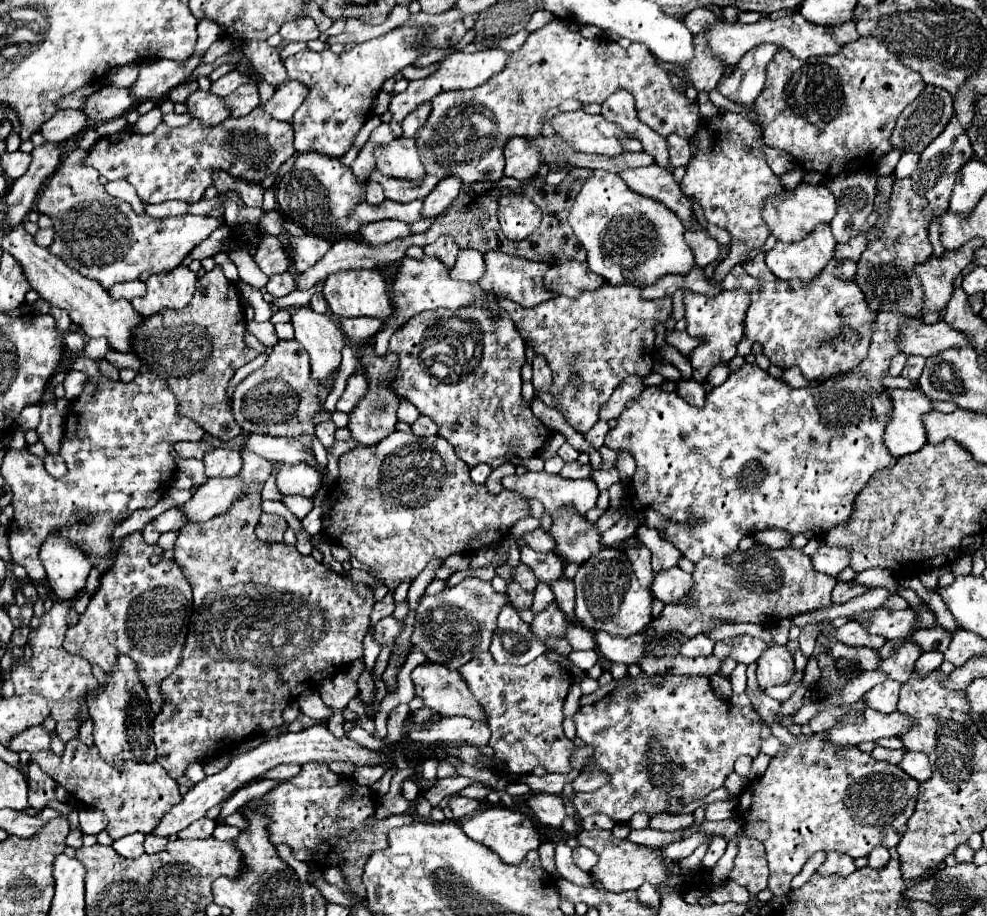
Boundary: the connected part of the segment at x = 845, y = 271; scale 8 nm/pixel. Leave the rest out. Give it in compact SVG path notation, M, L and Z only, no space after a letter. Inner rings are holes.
M844 259L844 261L840 261L836 271L838 271L838 279L852 279L856 275L856 263Z

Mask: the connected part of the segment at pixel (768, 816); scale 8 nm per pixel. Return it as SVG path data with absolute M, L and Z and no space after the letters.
M746 691L748 699L764 719L764 723L772 721L772 735L784 745L784 749L772 757L768 771L764 777L746 785L742 795L738 797L738 813L744 821L766 821L770 825L770 837L764 841L766 859L770 867L768 889L774 895L788 895L792 879L800 873L808 857L816 851L838 851L848 853L850 857L866 857L874 847L896 847L906 831L906 823L914 813L918 799L918 781L908 777L898 765L876 761L870 753L860 751L856 745L852 749L840 749L840 753L832 753L832 745L824 741L824 733L814 735L792 735L784 725L782 717L776 717L780 709L780 701L768 697L764 691L752 693Z

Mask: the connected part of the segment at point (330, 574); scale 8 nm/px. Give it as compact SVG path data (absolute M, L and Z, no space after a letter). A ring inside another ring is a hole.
M256 493L256 497L240 497L240 501L236 501L236 505L232 505L232 509L228 509L228 513L218 515L218 517L204 521L204 523L186 523L178 531L178 539L176 539L176 545L174 545L174 561L184 571L184 575L186 575L186 579L192 587L192 593L194 593L194 625L188 633L188 639L186 639L186 645L184 645L184 655L182 655L178 669L162 681L162 693L166 695L168 701L166 701L162 713L158 713L156 721L154 721L156 763L160 763L172 779L180 779L190 763L196 763L196 761L204 763L206 759L210 759L214 755L230 753L248 735L260 735L260 733L266 733L270 729L282 727L284 725L282 711L294 699L298 699L298 695L302 691L308 691L308 689L316 691L324 679L338 675L344 667L348 667L352 661L356 661L362 655L362 639L364 639L364 633L370 625L370 613L372 613L372 607L376 603L374 591L370 587L366 587L364 583L356 583L346 575L342 577L342 575L326 569L312 555L306 555L306 557L300 555L294 545L287 545L284 542L265 543L260 541L254 535L254 527L258 525L258 519L260 519L260 513L262 513L260 503L262 503L260 493ZM240 585L250 587L250 591L248 589L242 591ZM264 585L274 587L274 593L258 593L258 587L264 587Z

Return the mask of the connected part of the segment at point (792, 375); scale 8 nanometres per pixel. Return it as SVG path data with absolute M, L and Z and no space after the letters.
M791 367L784 370L781 378L783 379L783 381L788 383L788 385L794 388L806 387L810 384L810 381L808 381L802 375L802 373L797 367Z

